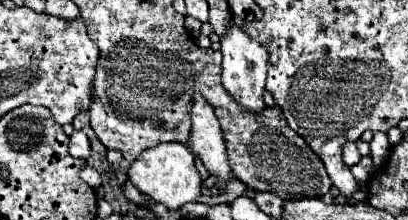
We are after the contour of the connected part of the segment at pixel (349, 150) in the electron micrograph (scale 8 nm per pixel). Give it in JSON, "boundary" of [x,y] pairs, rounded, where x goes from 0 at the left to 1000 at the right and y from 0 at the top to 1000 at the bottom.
{"boundary":[[[850,645],[850,655],[841,664],[841,736],[860,764],[860,755],[870,755],[880,727],[885,727],[885,700],[880,700],[880,682],[875,682],[875,655],[870,655],[870,645]]]}

